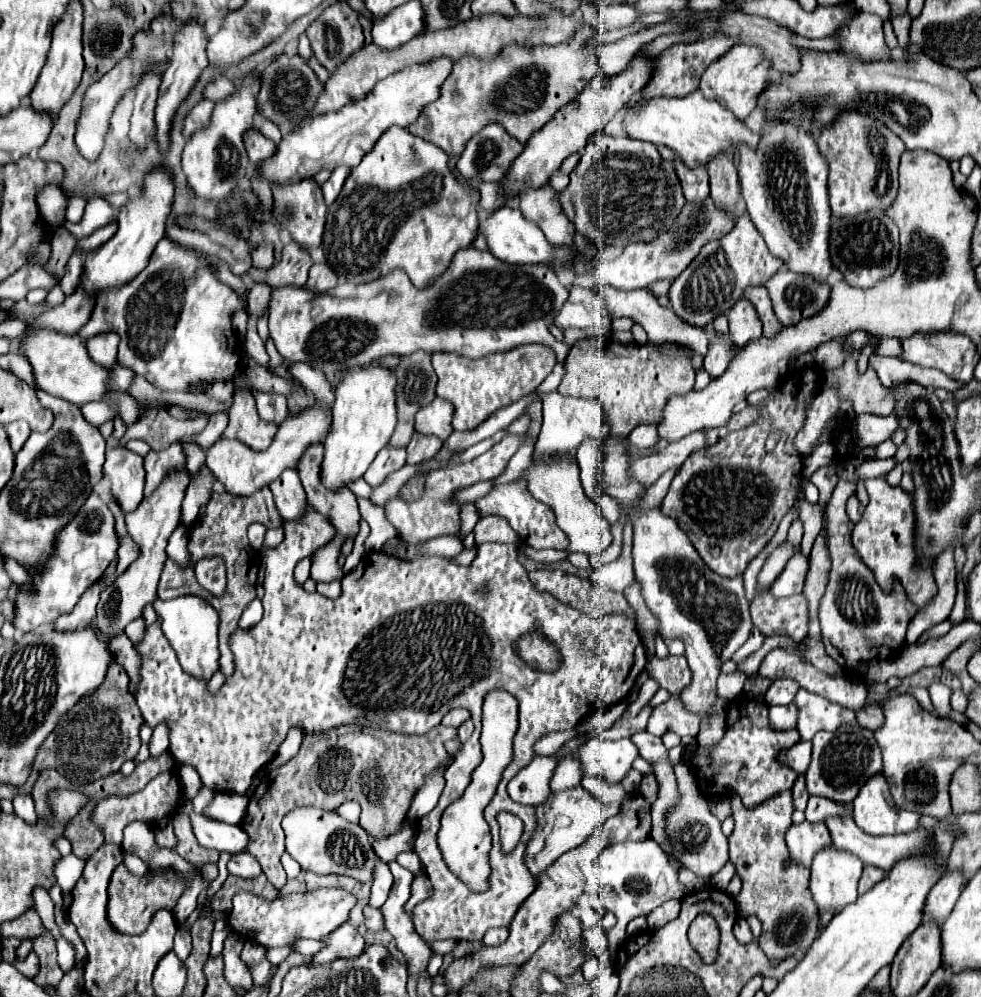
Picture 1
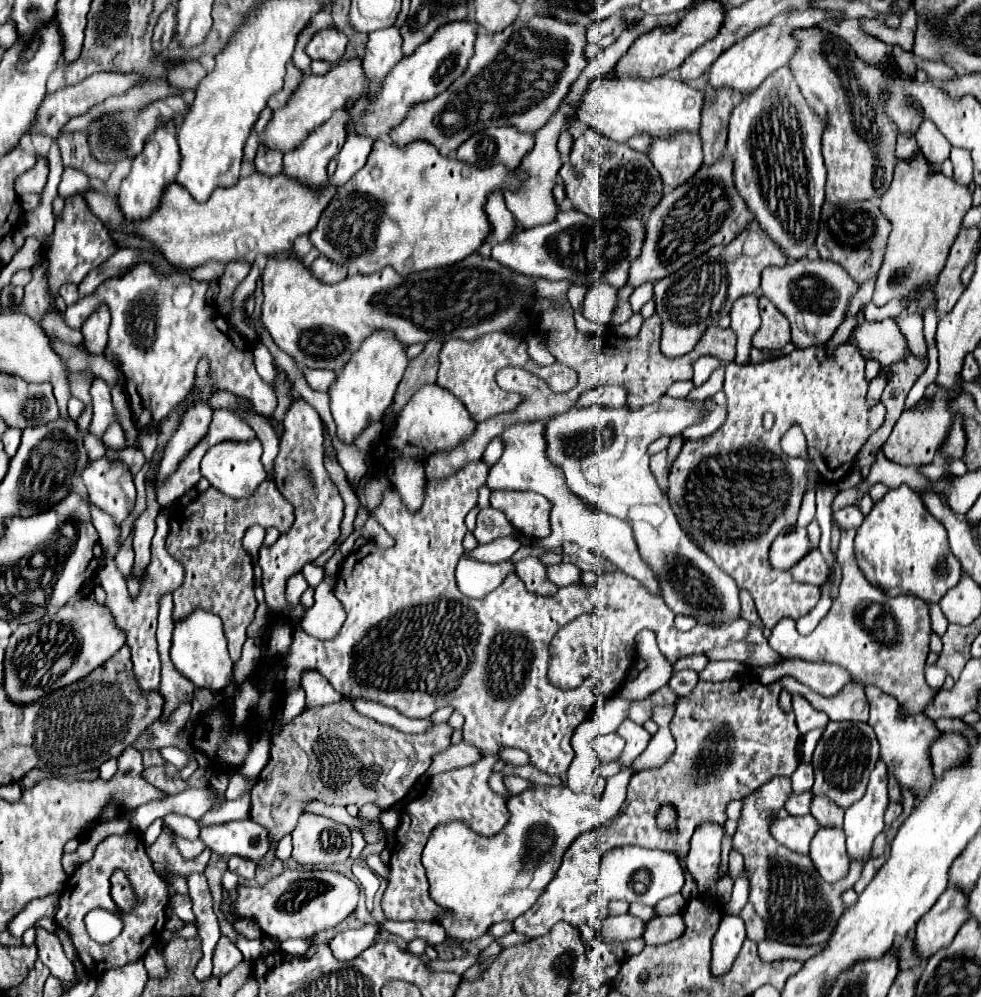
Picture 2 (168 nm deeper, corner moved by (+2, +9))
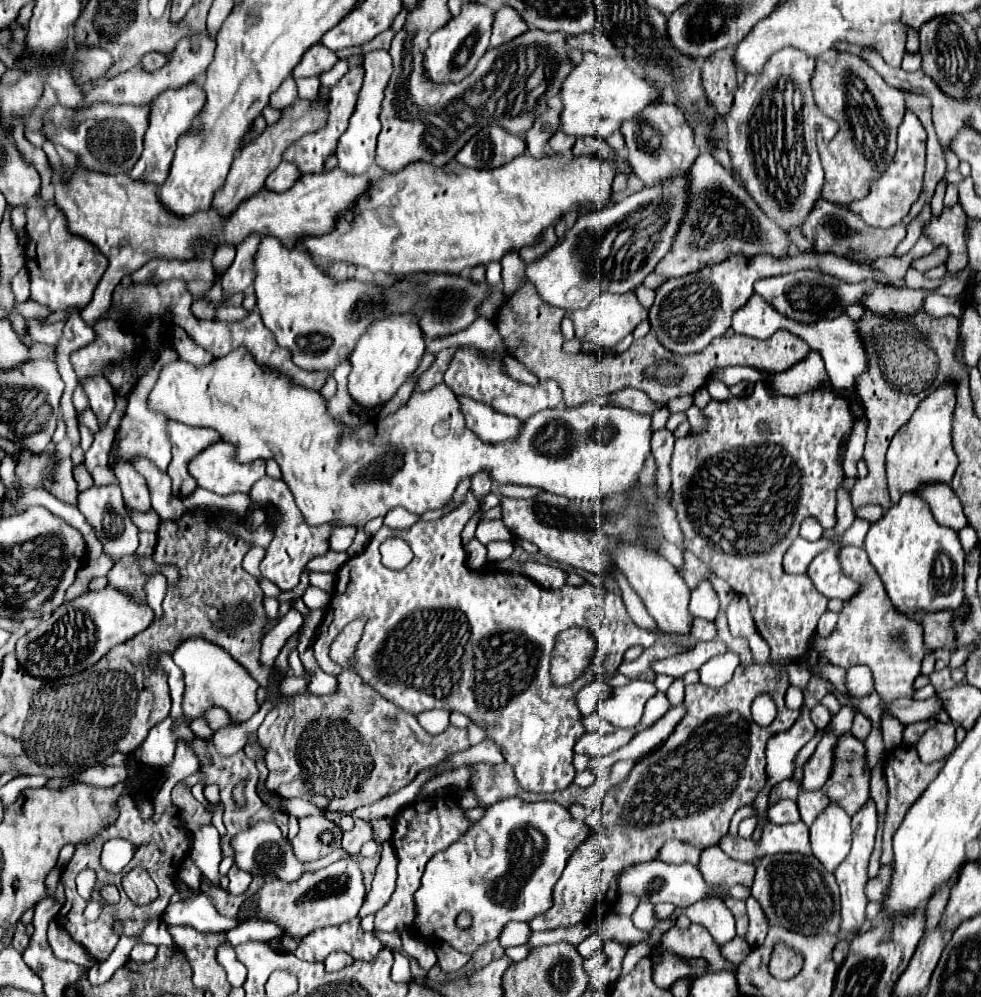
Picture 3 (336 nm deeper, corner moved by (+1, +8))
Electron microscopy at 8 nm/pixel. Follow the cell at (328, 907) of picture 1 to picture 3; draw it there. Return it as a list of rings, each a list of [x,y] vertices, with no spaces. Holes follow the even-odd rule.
[[[345,857],[319,871],[305,873],[305,877],[299,877],[297,881],[291,883],[277,879],[269,881],[257,893],[247,897],[245,905],[253,907],[253,915],[273,921],[277,927],[283,929],[285,935],[301,939],[317,927],[341,925],[345,921],[355,919],[363,905],[363,899],[365,899],[363,875],[355,859]]]

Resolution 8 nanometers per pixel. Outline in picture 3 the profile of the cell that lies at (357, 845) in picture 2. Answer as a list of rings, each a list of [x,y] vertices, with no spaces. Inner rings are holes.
[[[298,798],[285,799],[283,805],[287,807],[289,815],[298,819],[307,815],[318,815],[324,817],[323,811],[315,804]]]

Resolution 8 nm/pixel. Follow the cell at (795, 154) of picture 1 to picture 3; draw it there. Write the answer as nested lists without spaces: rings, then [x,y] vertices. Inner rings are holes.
[[[781,49],[761,73],[747,75],[725,119],[727,151],[735,177],[757,201],[761,211],[777,221],[785,233],[801,227],[801,221],[809,217],[823,189],[823,167],[815,147],[815,127],[823,115],[815,105],[809,85],[813,67],[813,57],[797,49]]]

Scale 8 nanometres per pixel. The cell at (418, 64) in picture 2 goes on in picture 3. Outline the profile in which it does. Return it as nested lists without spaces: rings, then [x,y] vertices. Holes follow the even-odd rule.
[[[467,3],[467,5],[463,5],[463,9],[457,17],[453,17],[447,25],[437,29],[429,37],[429,47],[423,57],[423,67],[425,67],[425,75],[433,83],[459,83],[467,75],[473,73],[477,61],[483,57],[483,53],[489,47],[493,13],[495,11],[487,5]]]

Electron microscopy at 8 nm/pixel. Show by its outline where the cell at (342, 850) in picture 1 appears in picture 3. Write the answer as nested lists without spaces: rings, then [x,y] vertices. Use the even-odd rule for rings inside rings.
[[[307,815],[299,819],[299,833],[291,845],[301,863],[317,861],[341,847],[341,829],[323,817]]]

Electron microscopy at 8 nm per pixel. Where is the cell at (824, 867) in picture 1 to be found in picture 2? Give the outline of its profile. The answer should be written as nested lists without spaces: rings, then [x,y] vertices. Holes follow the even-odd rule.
[[[820,826],[810,842],[810,858],[820,876],[836,882],[848,874],[848,854],[844,852],[844,830]]]

